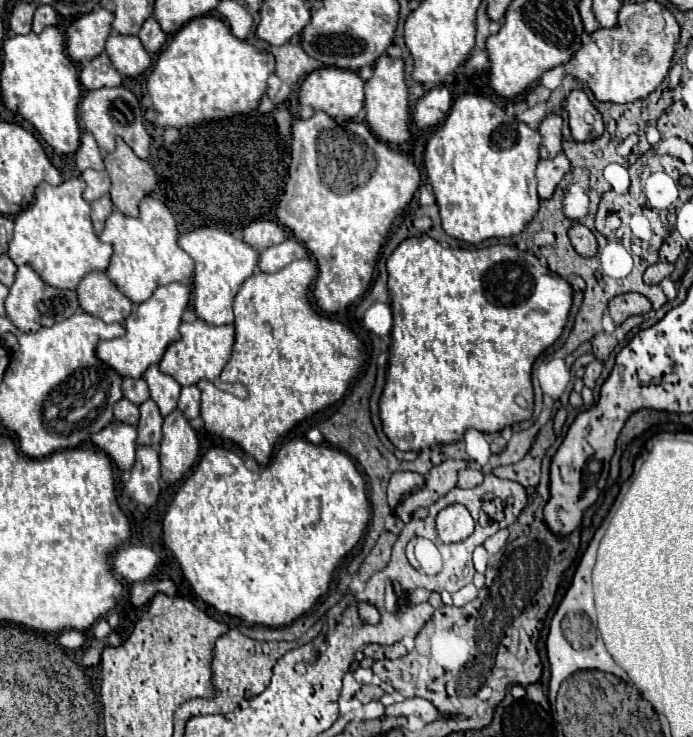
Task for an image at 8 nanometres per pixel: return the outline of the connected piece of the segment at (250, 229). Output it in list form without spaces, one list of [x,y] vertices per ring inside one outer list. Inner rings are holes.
[[[254,220],[242,228],[242,240],[258,252],[268,246],[280,244],[286,238],[288,238],[286,228],[278,226],[276,222],[270,222],[270,220]]]

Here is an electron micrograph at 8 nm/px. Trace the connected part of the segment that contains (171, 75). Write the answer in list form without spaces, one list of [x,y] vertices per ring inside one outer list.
[[[210,14],[198,16],[168,40],[150,68],[146,90],[156,112],[154,124],[160,128],[190,128],[206,120],[246,114],[258,106],[272,72],[270,52],[260,52],[256,46],[234,38],[224,20]]]

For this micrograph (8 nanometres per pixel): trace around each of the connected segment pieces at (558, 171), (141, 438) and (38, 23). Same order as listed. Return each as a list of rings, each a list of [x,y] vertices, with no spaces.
[[[560,152],[558,156],[550,160],[540,160],[536,168],[536,178],[538,178],[538,196],[540,200],[546,200],[552,196],[556,184],[562,180],[562,176],[568,172],[570,164],[568,158]]]
[[[146,400],[140,404],[140,420],[138,420],[138,438],[136,438],[136,444],[142,446],[152,446],[154,450],[158,450],[160,446],[160,412],[154,404],[154,400]]]
[[[38,6],[34,12],[34,24],[32,24],[32,32],[42,32],[46,26],[54,26],[58,20],[56,12],[52,6]]]

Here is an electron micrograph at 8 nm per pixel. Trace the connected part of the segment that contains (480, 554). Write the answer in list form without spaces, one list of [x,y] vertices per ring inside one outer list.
[[[478,546],[478,548],[474,550],[474,568],[476,568],[476,572],[484,574],[486,564],[488,564],[488,552],[486,552],[484,546]]]

